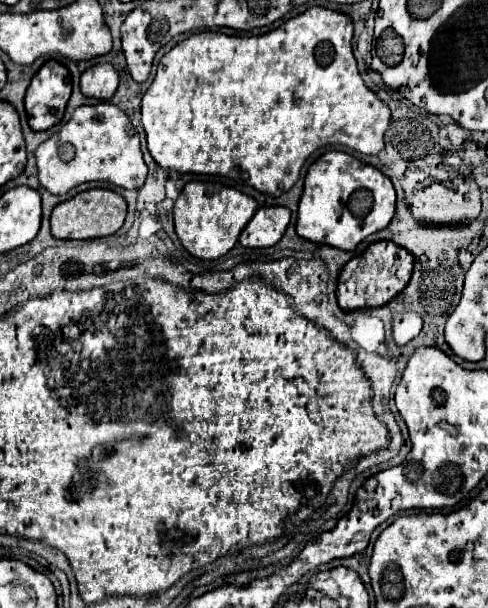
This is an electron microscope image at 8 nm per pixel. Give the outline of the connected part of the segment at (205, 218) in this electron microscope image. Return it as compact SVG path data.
M188 183L174 203L174 225L182 247L196 259L214 261L226 255L238 241L238 235L256 213L258 203L222 183Z

